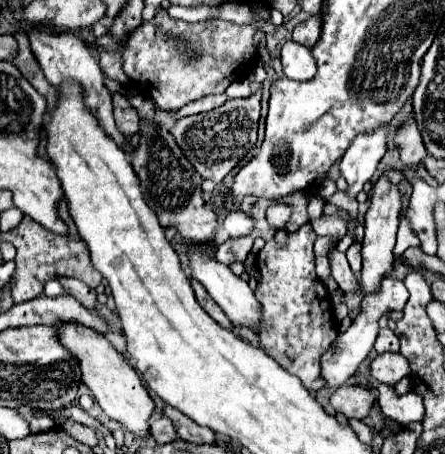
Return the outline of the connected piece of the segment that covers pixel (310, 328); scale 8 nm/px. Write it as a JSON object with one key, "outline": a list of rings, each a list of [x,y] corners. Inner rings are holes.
{"outline":[[[307,223],[303,229],[289,235],[285,247],[267,243],[257,255],[259,283],[255,297],[261,303],[261,321],[253,329],[259,337],[261,349],[269,353],[285,371],[299,377],[309,391],[319,391],[325,383],[321,377],[321,355],[329,349],[337,337],[337,323],[333,317],[333,305],[329,291],[325,291],[321,279],[315,273],[313,243],[317,235]]]}

